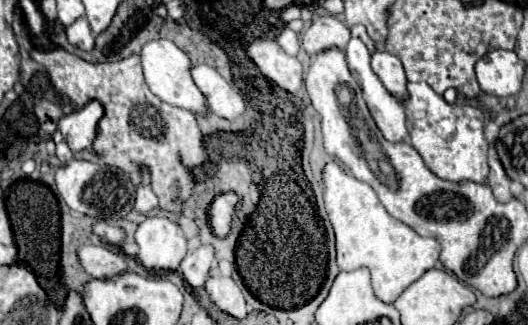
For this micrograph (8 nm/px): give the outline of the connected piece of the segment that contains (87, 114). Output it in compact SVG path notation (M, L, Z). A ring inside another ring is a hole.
M92 101L86 107L72 111L60 119L60 133L64 135L64 141L74 153L92 147L100 117L102 105L98 101Z

